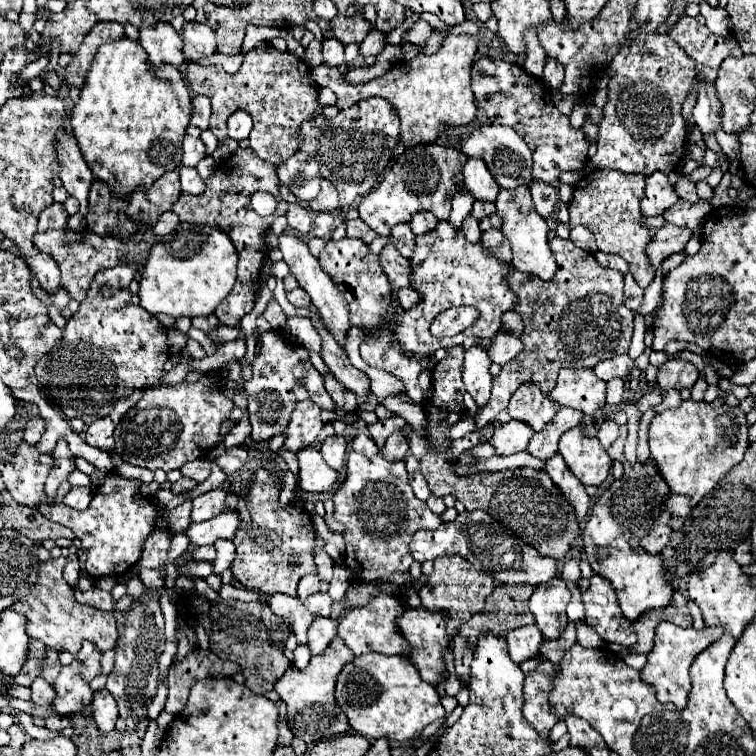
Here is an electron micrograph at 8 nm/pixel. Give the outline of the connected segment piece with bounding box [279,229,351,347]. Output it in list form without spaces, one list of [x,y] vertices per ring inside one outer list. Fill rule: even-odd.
[[[287,229],[287,231],[281,233],[281,237],[279,237],[279,249],[281,249],[281,253],[283,253],[283,261],[289,265],[289,269],[291,269],[291,273],[293,273],[293,277],[297,279],[299,287],[301,287],[303,291],[307,291],[307,295],[311,297],[311,303],[317,307],[317,311],[319,311],[319,315],[321,315],[325,327],[327,327],[329,333],[335,337],[335,341],[339,341],[341,347],[343,347],[343,345],[345,345],[345,337],[347,337],[347,333],[349,333],[349,329],[351,329],[351,323],[349,323],[349,309],[347,309],[345,297],[339,293],[339,289],[337,289],[337,285],[331,281],[331,277],[321,269],[317,257],[313,257],[313,255],[309,253],[307,245],[305,245],[301,239],[297,239],[291,229]]]

